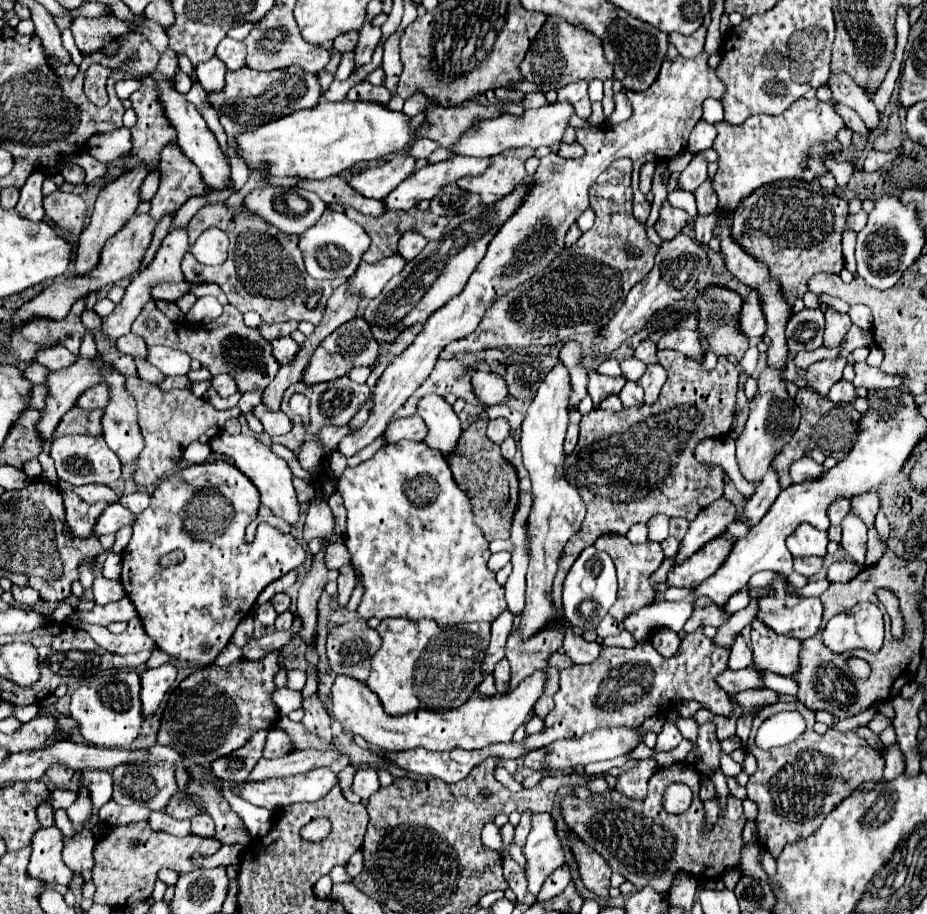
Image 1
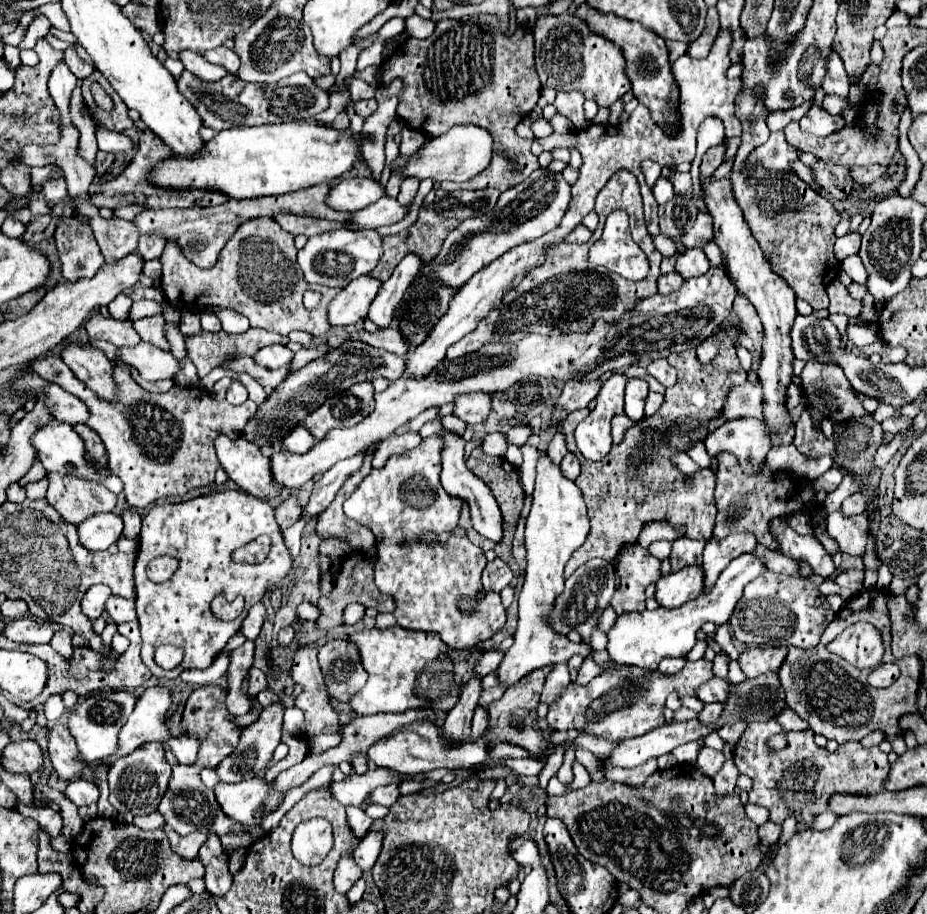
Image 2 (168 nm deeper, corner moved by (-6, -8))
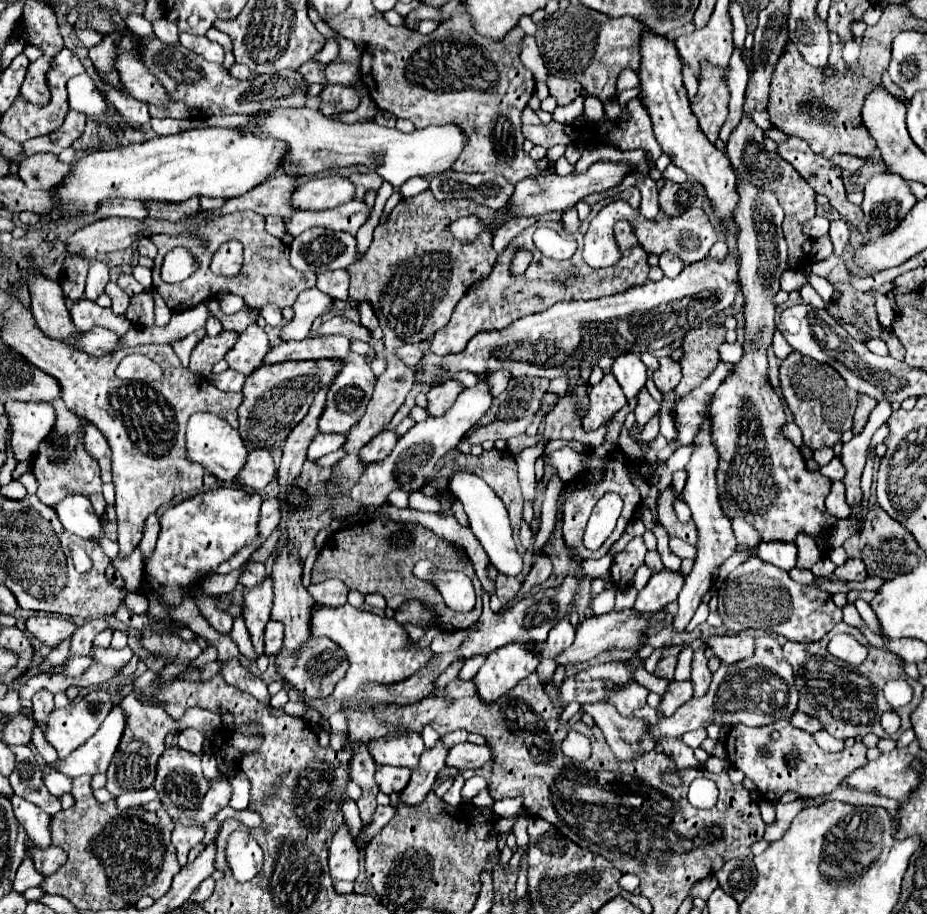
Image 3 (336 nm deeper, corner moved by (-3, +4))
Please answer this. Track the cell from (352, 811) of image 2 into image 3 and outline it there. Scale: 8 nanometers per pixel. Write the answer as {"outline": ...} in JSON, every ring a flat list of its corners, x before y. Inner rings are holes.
{"outline":[[345,824,333,836,333,842,329,848,329,870,331,870,333,882,337,880,353,882,359,874,359,850,353,844]]}

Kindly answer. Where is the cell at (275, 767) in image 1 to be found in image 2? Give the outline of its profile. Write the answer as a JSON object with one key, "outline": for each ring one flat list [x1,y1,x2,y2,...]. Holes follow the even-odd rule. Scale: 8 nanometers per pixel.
{"outline":[[252,778,238,784,224,784,220,782,214,790,218,804,222,810,232,818,250,828,254,832,254,840,260,840,266,832,262,826,254,824,254,816,258,808,262,806,262,800,270,796,270,788,274,788,274,782,266,784,266,778]]}

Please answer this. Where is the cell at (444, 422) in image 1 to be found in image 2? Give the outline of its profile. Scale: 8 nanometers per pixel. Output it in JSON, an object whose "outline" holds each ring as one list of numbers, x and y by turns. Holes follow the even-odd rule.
{"outline":[[434,418,430,422,426,422,422,428,420,428,420,434,424,438,428,436,440,436,442,438,442,486,446,492,450,492,452,496,458,496,462,500,466,500,470,504,470,514,472,514,472,524,474,524,474,530,480,532,482,536,490,538,490,540,500,540,502,538,502,514,500,514,500,508,490,492,490,488,478,478,474,476,468,468,466,468,466,460,464,460,464,446,466,446,466,440,462,436,456,436,452,434,450,430,446,430,440,422,440,418]]}

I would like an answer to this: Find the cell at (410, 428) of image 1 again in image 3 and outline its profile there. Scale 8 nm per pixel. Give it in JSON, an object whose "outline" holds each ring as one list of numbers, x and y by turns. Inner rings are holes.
{"outline":[[383,430,379,436,375,436,375,440,367,442,361,448,359,458,363,458,365,464,371,464,375,460,383,460,383,458,387,458,391,454,397,440,399,440,399,436,393,430]]}

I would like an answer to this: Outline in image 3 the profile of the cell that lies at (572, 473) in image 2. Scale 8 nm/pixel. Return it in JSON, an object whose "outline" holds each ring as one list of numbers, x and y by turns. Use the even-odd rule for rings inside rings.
{"outline":[[563,448,563,450,557,450,557,452,551,452,551,454,543,454,541,456,545,464,557,468,561,480,575,480,581,470,583,470,583,456,571,448]]}

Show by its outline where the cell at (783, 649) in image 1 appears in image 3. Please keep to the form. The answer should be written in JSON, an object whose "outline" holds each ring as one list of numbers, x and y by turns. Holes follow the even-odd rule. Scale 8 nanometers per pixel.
{"outline":[[745,634,711,636,711,638,705,640,705,646,711,648,711,652,723,664,735,664,735,662,751,656,751,652,753,652,753,638,745,636]]}

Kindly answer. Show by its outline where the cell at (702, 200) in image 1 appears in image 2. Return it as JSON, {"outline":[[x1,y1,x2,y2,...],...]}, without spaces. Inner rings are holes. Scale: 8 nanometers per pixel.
{"outline":[[706,210,698,212,694,226,688,230,688,234,682,236,682,244,686,248,694,248,700,246,702,240,712,240,712,220,710,220,710,212]]}

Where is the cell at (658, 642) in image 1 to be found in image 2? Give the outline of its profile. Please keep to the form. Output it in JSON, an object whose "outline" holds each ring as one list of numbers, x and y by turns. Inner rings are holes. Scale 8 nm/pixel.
{"outline":[[666,658,666,660,660,662,658,670,660,670,662,674,676,674,678,670,682,670,684,662,686,662,684,658]]}

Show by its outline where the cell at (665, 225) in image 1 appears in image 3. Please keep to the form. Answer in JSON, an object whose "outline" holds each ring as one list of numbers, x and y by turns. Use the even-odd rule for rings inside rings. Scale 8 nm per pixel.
{"outline":[[667,180,663,190,659,192,659,206,667,216,683,214,693,202,695,202,695,188,691,182,675,184]]}

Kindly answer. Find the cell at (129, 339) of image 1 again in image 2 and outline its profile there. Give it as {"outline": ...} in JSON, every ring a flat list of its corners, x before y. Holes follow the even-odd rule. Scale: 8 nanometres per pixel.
{"outline":[[96,314,88,320,86,330,90,340,108,340,118,348,136,346,142,342,138,332,134,332,132,328,132,320,114,320,114,318,106,320,100,314]]}

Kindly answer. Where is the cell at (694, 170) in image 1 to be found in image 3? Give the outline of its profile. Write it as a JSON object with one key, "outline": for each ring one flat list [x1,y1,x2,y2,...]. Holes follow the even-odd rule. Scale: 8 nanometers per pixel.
{"outline":[[703,60,699,88,695,98,689,100,693,114,699,118,699,126,711,144,719,138,719,130,729,114,729,88,727,70,713,68]]}

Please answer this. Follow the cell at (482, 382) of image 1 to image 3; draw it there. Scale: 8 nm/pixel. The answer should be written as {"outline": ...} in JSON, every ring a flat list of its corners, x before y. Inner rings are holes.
{"outline":[[445,382,441,386,435,386,427,392,427,414,429,416,443,416,447,408,455,402,457,394,463,390,459,382]]}

